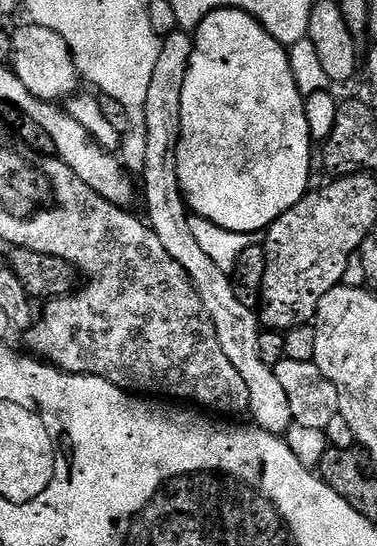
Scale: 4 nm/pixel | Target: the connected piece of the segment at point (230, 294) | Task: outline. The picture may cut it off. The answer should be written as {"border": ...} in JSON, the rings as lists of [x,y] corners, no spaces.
{"border":[[[174,32],[168,34],[166,38],[160,43],[161,51],[159,52],[159,60],[155,63],[155,76],[151,76],[151,85],[147,88],[147,104],[145,105],[145,115],[147,116],[147,140],[143,144],[143,151],[145,150],[145,160],[141,164],[141,182],[139,178],[139,186],[145,189],[145,214],[147,224],[155,232],[155,236],[159,236],[160,242],[163,243],[163,248],[167,248],[168,254],[171,256],[171,260],[175,260],[175,264],[179,264],[179,268],[183,268],[183,272],[187,272],[187,276],[191,280],[191,284],[195,288],[195,292],[199,296],[199,300],[203,300],[203,308],[207,312],[207,316],[211,320],[211,324],[215,328],[215,336],[219,336],[219,348],[223,348],[223,352],[227,356],[227,360],[231,360],[231,365],[235,367],[235,372],[239,372],[243,376],[244,383],[247,384],[248,395],[250,397],[250,406],[248,413],[251,415],[252,421],[261,430],[266,430],[272,434],[278,436],[285,436],[291,425],[293,425],[293,417],[291,416],[291,404],[287,404],[287,392],[283,392],[283,388],[279,384],[279,376],[275,376],[272,366],[263,364],[262,358],[259,357],[259,336],[262,332],[262,325],[259,321],[258,315],[255,313],[254,307],[243,304],[239,300],[237,295],[237,287],[234,279],[230,277],[226,270],[219,268],[219,264],[214,264],[211,261],[211,256],[206,256],[203,252],[203,247],[195,241],[195,236],[191,232],[191,224],[189,223],[191,217],[191,211],[185,204],[185,197],[181,191],[181,185],[179,184],[179,168],[177,167],[177,149],[179,148],[179,132],[181,131],[181,117],[183,116],[183,84],[187,77],[187,64],[191,64],[191,52],[193,51],[193,36],[189,32]]]}

